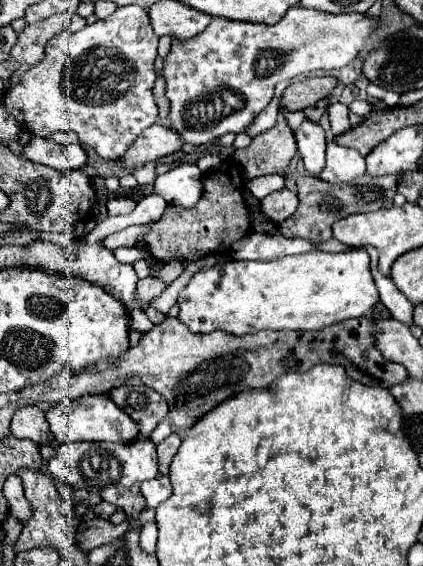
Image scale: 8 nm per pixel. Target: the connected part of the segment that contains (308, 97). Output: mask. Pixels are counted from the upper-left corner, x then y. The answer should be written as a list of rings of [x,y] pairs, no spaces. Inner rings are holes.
[[[308,77],[298,83],[292,83],[288,89],[284,89],[280,99],[280,109],[284,113],[306,109],[308,105],[314,105],[316,101],[330,95],[330,91],[336,87],[334,77]]]

